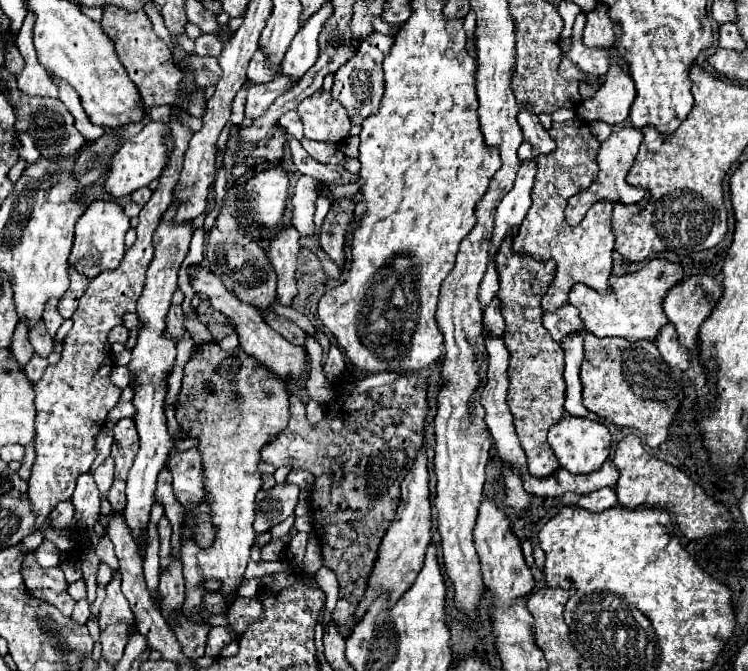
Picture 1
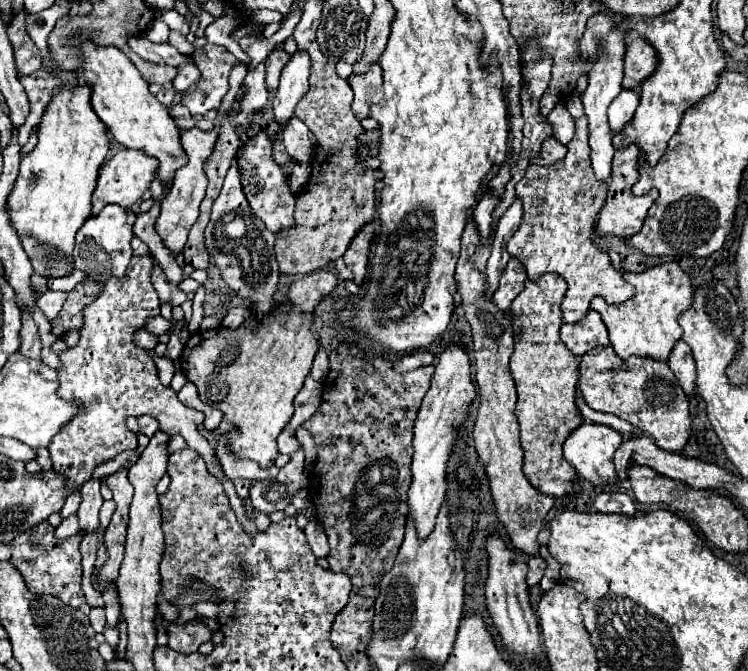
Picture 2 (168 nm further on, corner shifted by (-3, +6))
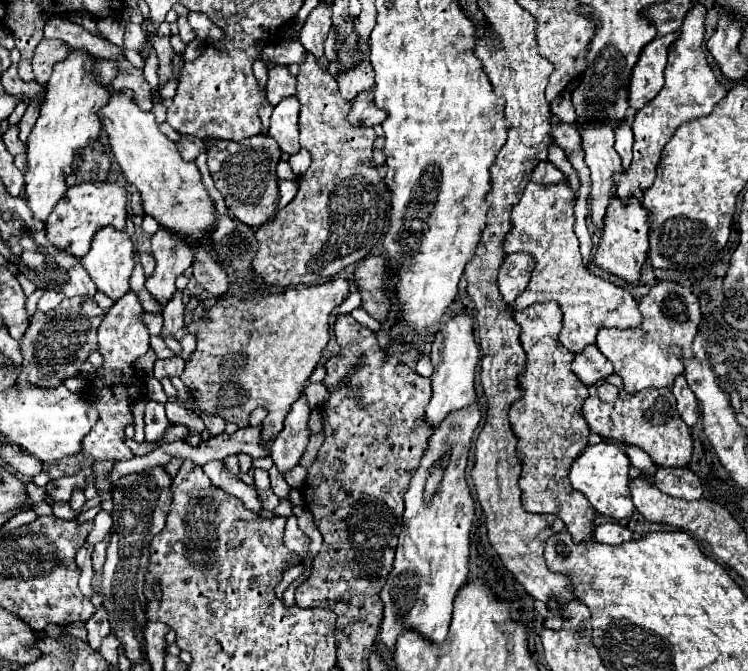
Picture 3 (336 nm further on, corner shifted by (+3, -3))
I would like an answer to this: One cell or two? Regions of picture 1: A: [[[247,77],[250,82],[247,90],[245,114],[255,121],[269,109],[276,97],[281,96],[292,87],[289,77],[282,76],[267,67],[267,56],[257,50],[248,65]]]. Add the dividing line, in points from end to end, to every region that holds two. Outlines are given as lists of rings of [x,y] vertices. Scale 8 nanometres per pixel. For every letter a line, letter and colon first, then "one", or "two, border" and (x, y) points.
A: two, border (279, 73), (268, 82), (250, 83)

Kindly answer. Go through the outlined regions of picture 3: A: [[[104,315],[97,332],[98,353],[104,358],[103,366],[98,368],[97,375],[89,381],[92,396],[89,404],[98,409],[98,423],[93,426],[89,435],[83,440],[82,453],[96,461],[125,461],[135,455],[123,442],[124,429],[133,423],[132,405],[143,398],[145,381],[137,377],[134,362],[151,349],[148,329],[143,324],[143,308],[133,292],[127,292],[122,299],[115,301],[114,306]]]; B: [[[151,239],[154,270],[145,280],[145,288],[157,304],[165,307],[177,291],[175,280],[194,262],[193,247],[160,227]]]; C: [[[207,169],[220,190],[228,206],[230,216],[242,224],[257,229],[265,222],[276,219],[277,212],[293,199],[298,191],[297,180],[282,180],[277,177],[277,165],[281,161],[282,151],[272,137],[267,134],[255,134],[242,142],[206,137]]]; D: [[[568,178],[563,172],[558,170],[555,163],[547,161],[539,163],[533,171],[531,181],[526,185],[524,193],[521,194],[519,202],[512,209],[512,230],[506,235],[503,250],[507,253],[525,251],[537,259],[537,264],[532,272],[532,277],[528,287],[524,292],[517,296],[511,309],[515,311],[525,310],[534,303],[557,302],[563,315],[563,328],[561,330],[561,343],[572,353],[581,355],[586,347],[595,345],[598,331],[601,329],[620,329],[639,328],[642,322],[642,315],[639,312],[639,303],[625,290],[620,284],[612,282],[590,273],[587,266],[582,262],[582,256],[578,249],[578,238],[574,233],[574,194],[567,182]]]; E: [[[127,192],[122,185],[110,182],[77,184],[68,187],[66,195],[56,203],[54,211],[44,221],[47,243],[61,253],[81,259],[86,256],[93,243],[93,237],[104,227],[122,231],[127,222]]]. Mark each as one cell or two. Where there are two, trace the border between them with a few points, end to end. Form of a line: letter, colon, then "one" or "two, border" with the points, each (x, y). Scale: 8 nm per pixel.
A: one
B: one
C: two, border (279, 181), (277, 184), (277, 206), (268, 220)
D: two, border (530, 181), (541, 186), (567, 182)
E: one

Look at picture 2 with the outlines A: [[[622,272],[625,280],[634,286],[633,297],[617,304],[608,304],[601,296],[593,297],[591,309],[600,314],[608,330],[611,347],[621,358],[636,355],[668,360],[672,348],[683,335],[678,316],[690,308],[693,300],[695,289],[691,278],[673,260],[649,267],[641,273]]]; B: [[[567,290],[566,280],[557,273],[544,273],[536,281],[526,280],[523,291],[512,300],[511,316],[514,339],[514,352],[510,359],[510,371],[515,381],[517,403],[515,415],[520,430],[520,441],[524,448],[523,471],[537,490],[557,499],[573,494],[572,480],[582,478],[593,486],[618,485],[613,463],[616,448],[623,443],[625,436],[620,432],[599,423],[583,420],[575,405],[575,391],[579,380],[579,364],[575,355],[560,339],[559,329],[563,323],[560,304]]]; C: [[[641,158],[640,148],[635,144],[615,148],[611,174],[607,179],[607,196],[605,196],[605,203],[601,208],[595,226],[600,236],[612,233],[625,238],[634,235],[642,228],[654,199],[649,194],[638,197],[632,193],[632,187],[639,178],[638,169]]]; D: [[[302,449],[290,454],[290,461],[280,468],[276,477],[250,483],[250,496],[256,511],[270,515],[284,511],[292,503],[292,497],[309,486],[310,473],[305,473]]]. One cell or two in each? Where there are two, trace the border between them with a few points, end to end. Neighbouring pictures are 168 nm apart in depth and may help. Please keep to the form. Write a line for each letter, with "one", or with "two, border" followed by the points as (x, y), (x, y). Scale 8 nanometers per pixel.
A: one
B: two, border (583, 420), (561, 444), (563, 458), (579, 477)
C: one
D: one

